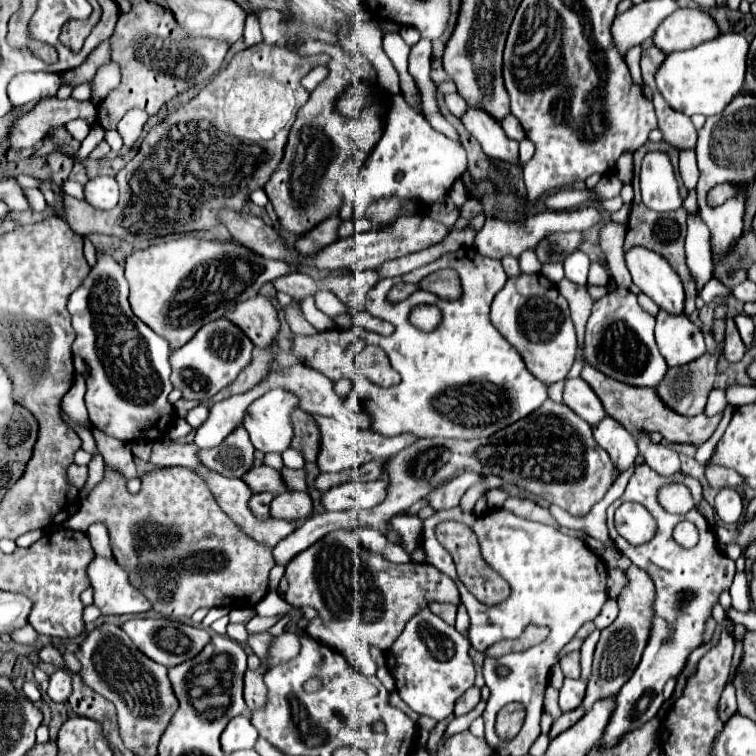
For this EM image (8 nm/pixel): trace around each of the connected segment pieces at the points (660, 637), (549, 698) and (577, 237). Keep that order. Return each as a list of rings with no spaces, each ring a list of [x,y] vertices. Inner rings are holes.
[[[642,463],[642,465],[636,465],[636,469],[630,477],[630,483],[622,495],[622,501],[618,499],[608,507],[606,521],[608,521],[608,533],[610,533],[612,541],[636,567],[640,567],[642,571],[646,571],[650,575],[650,579],[656,585],[656,601],[654,601],[654,619],[652,619],[652,631],[650,631],[646,651],[644,651],[642,661],[636,667],[634,675],[624,683],[624,687],[616,695],[616,707],[610,715],[610,721],[606,725],[602,739],[594,745],[596,751],[612,749],[616,743],[620,743],[622,735],[630,733],[632,729],[642,727],[658,713],[658,709],[664,701],[664,697],[662,697],[664,683],[682,671],[688,655],[700,645],[704,621],[710,617],[712,605],[718,601],[720,591],[730,587],[732,579],[734,579],[734,561],[716,549],[716,537],[714,537],[714,533],[710,533],[708,521],[698,513],[698,509],[692,509],[686,515],[672,515],[672,513],[666,513],[658,505],[656,493],[660,489],[660,483],[672,483],[672,481],[680,481],[680,483],[688,485],[696,505],[702,501],[702,487],[694,477],[690,477],[682,471],[678,471],[678,475],[670,475],[670,477],[656,475],[654,469],[650,469],[646,463]],[[624,501],[634,501],[634,503],[644,505],[652,513],[652,517],[656,519],[658,533],[648,545],[642,545],[642,547],[622,545],[622,537],[616,533],[612,519],[614,519],[614,511]],[[684,519],[692,521],[700,533],[700,541],[692,549],[684,549],[672,539],[672,529],[676,527],[676,523],[680,523]]]
[[[552,685],[546,687],[546,697],[544,697],[544,709],[546,713],[552,715],[552,719],[558,719],[562,715],[560,707],[558,707],[558,689],[554,689]]]
[[[556,233],[556,235],[546,237],[536,247],[536,255],[538,255],[540,263],[546,263],[546,261],[562,263],[568,253],[572,253],[572,251],[578,249],[580,241],[582,241],[580,233]]]

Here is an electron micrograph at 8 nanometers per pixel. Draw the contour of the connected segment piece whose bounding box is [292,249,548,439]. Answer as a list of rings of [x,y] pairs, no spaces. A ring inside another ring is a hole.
[[[460,249],[458,253],[448,253],[442,255],[440,259],[436,259],[434,263],[428,263],[426,267],[414,269],[402,277],[394,277],[394,279],[382,279],[370,293],[366,299],[366,311],[374,317],[380,317],[384,321],[390,321],[394,325],[394,333],[390,337],[382,337],[376,333],[370,333],[358,325],[354,325],[352,329],[332,329],[332,331],[324,331],[324,333],[316,333],[312,337],[294,337],[294,355],[306,365],[312,367],[320,373],[324,373],[328,379],[350,379],[354,383],[354,393],[360,397],[362,409],[372,417],[372,429],[382,433],[382,435],[398,435],[404,431],[410,431],[418,437],[448,437],[448,439],[484,439],[490,437],[492,433],[512,425],[514,421],[526,417],[528,413],[536,411],[546,399],[548,399],[548,385],[542,383],[540,379],[536,379],[534,375],[530,375],[530,371],[526,369],[526,363],[522,363],[522,357],[518,355],[518,351],[514,351],[514,347],[510,347],[510,343],[492,327],[488,313],[490,313],[490,303],[494,299],[494,295],[504,287],[506,283],[506,273],[502,269],[502,265],[498,263],[498,259],[490,259],[484,255],[478,255],[478,251],[474,249]],[[438,269],[454,269],[460,275],[462,281],[462,297],[456,301],[446,301],[440,299],[438,295],[430,293],[430,291],[414,291],[408,299],[392,303],[388,299],[388,291],[400,283],[420,283],[422,277],[438,271]],[[418,303],[434,303],[442,309],[442,323],[438,329],[424,333],[414,329],[408,323],[408,313],[414,305]],[[366,345],[376,345],[382,347],[384,353],[390,359],[390,365],[394,371],[400,373],[400,383],[392,385],[392,387],[380,387],[370,383],[362,371],[356,367],[354,359],[364,351]]]

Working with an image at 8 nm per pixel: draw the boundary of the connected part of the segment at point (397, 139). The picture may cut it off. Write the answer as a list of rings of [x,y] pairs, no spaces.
[[[394,95],[392,107],[388,113],[388,121],[384,127],[384,135],[378,141],[378,145],[374,147],[374,151],[370,153],[370,157],[366,159],[366,165],[368,165],[368,181],[370,181],[368,197],[372,197],[376,201],[374,207],[370,207],[366,211],[366,217],[372,221],[380,221],[380,223],[392,223],[396,217],[400,217],[400,201],[402,199],[430,203],[430,201],[436,201],[438,197],[446,195],[450,191],[452,183],[456,181],[456,177],[460,177],[466,171],[466,151],[460,143],[434,131],[432,125],[420,113],[416,113],[404,101],[402,95]]]

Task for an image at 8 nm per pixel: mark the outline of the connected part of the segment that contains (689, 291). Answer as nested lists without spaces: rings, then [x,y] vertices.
[[[648,141],[644,147],[640,147],[636,153],[634,153],[634,181],[632,181],[632,187],[634,187],[634,199],[632,199],[632,207],[630,207],[630,219],[628,219],[628,229],[626,229],[626,241],[624,241],[624,251],[628,251],[630,247],[646,247],[658,255],[662,255],[670,265],[672,269],[678,273],[678,277],[682,279],[684,283],[684,291],[686,291],[686,305],[684,305],[684,313],[692,313],[696,309],[694,305],[694,299],[696,299],[696,281],[686,265],[686,255],[684,255],[684,239],[686,239],[686,211],[684,209],[678,209],[678,211],[668,211],[668,213],[656,213],[656,211],[650,211],[648,207],[644,207],[642,199],[640,199],[640,163],[642,163],[642,157],[648,153],[648,151],[654,151],[654,149],[672,149],[668,143],[652,143]]]

